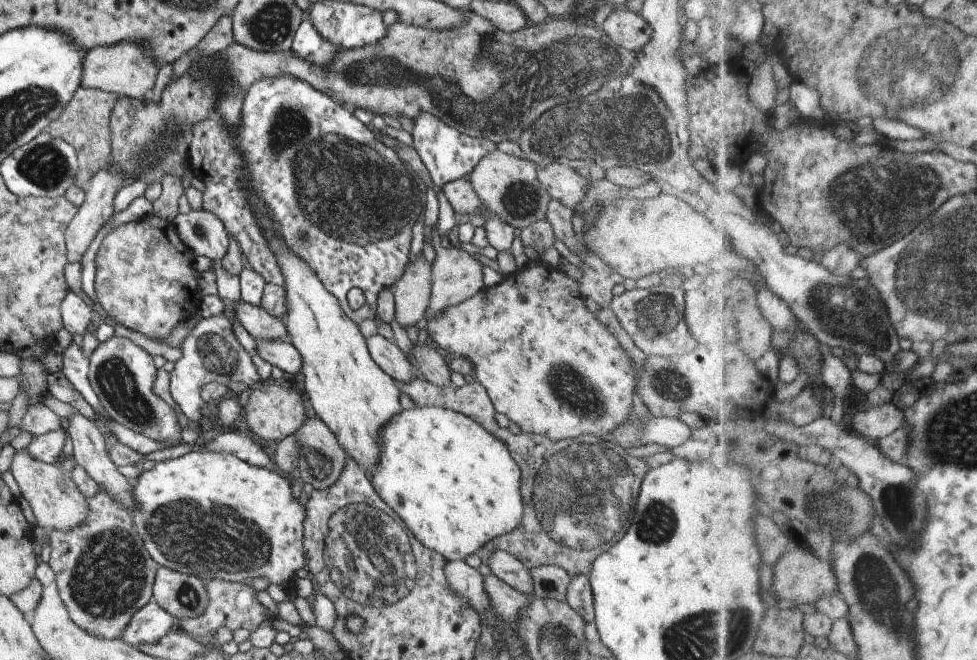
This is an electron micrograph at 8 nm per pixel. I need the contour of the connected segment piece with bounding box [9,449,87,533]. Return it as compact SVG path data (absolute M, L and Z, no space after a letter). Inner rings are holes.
M23 449L14 453L9 471L19 487L20 495L29 504L36 524L48 533L71 530L86 519L86 498L80 494L69 474L57 464L39 462Z

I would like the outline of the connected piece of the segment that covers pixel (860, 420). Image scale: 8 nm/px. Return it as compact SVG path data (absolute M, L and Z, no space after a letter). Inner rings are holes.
M887 403L856 413L851 420L851 430L876 443L906 426L906 414L895 404Z

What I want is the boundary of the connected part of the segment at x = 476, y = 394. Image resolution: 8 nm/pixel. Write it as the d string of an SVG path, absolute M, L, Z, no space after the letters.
M413 378L409 383L397 382L397 386L402 393L409 395L417 407L451 409L478 422L506 444L517 463L523 503L521 522L510 533L484 544L477 552L483 560L499 549L512 554L526 569L555 565L571 577L587 577L599 553L606 551L627 531L648 467L644 459L627 455L613 439L579 434L572 439L552 441L533 433L513 435L509 429L495 423L493 405L486 390L477 381L455 388L438 387Z

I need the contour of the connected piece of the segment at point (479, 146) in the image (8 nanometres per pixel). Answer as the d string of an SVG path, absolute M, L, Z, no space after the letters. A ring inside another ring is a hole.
M420 112L412 121L413 126L410 132L412 144L410 146L413 147L421 162L425 165L434 186L439 188L449 181L467 176L481 158L496 149L496 144L489 139L457 132L453 127L446 125L431 113Z

